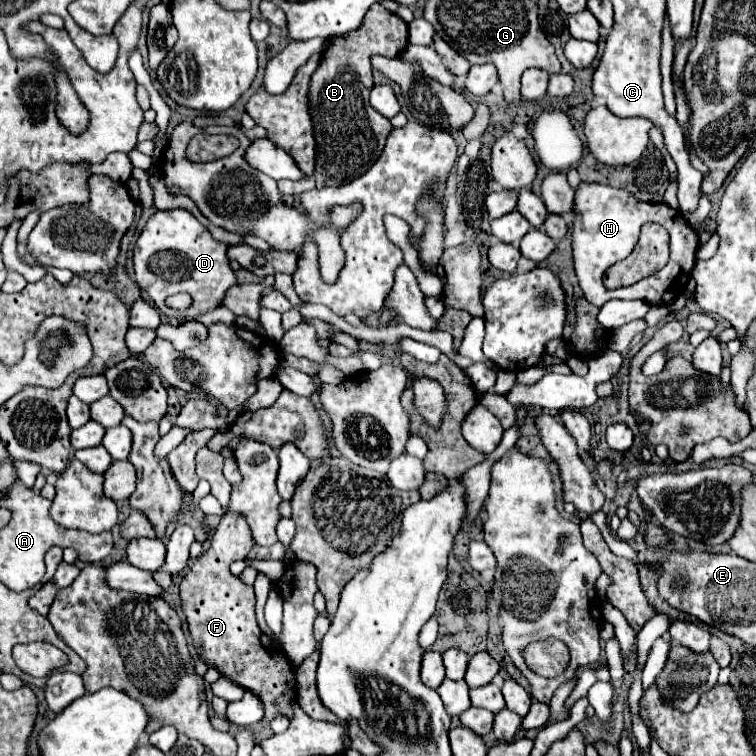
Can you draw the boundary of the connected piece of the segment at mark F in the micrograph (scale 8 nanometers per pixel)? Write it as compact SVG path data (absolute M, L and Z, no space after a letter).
M227 512L213 534L209 550L195 560L179 584L181 610L189 626L193 648L203 664L217 668L223 678L257 694L265 706L267 722L271 722L275 716L285 716L291 720L293 702L297 700L295 668L285 658L281 646L259 630L255 622L253 586L243 584L229 572L231 562L245 560L251 548L251 530L247 522L239 514Z

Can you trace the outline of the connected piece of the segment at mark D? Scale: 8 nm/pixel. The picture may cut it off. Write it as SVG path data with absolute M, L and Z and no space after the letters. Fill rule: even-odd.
M157 210L153 216L149 216L143 232L137 238L133 252L135 280L165 316L195 322L201 314L221 306L227 290L237 284L237 276L229 266L227 248L229 244L215 240L189 210ZM161 256L167 256L167 260L161 260ZM177 292L191 294L193 306L187 312L177 312L165 306L165 298Z

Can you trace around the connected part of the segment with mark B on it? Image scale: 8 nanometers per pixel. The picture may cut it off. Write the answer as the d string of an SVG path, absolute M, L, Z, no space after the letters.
M373 4L369 12L365 14L361 26L353 32L347 32L343 36L335 36L329 40L329 46L325 48L321 62L317 70L311 76L309 86L309 112L315 128L315 182L317 188L325 186L339 186L347 184L361 174L365 174L373 162L381 156L381 150L385 146L387 134L393 130L391 122L383 116L379 116L371 104L369 104L369 92L373 88L373 74L371 74L371 56L377 52L403 52L407 48L407 22L401 20L397 14L385 10L379 4Z

